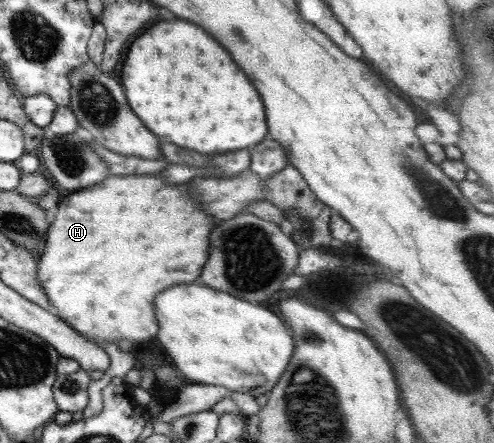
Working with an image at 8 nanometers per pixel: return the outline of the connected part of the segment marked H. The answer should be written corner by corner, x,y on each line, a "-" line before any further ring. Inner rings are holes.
249,169
243,170
241,173
229,178
211,178
210,176
191,178
191,181
187,181
185,185
171,184
171,187
165,185
164,179
155,174
108,175
103,181
95,185
70,193
62,193
57,205
57,213
46,229
43,249
36,256
37,283
45,294
49,305
55,308
56,316
63,320
63,323
66,323
71,329
77,331
79,335
82,335
87,341
92,341
97,346
101,346
103,341
116,343
120,339
127,339
137,348
147,345
149,338
156,335
158,328
154,318
154,307
152,306
154,295
173,284
197,281
202,265
205,263
205,259
207,259
209,221
211,219
213,221
229,219
236,213
243,212
243,207
247,207
249,203
263,201
262,181
263,179
259,179

